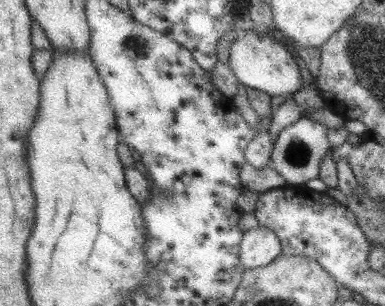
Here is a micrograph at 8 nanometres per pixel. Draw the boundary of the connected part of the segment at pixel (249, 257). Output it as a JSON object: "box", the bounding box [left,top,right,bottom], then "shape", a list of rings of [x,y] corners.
{"box":[239,226,282,270],"shape":[[[259,226],[244,232],[239,249],[240,265],[245,270],[264,268],[282,253],[278,236],[271,229]]]}

